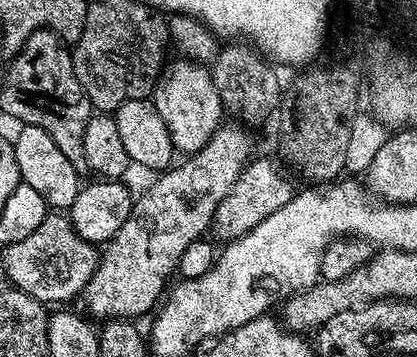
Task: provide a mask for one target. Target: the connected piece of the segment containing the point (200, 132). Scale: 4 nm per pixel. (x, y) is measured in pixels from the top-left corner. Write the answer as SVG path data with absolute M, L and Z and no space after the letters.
M170 59L162 68L151 99L155 110L159 110L159 118L163 118L163 126L167 126L174 149L181 154L192 154L198 152L221 126L223 109L212 71L196 60L176 59Z

